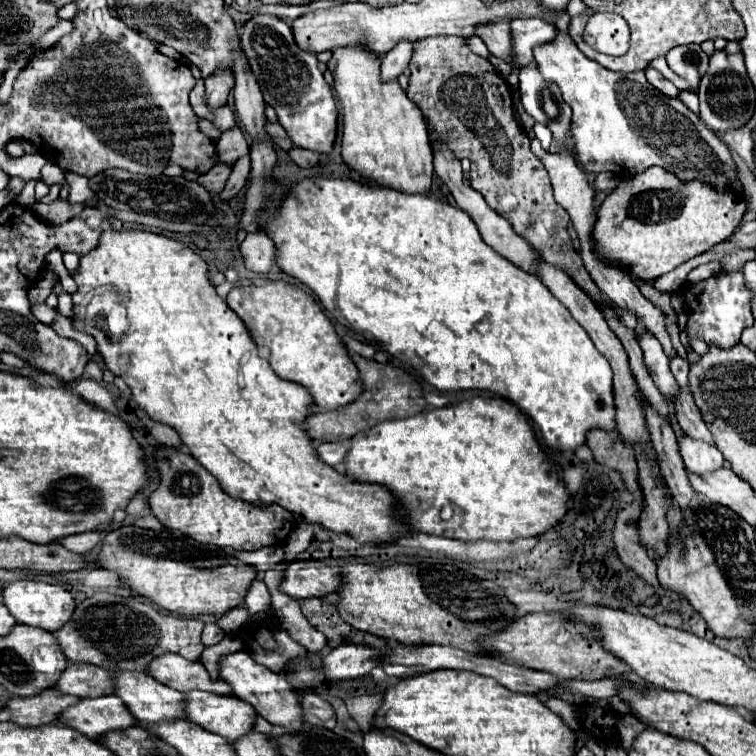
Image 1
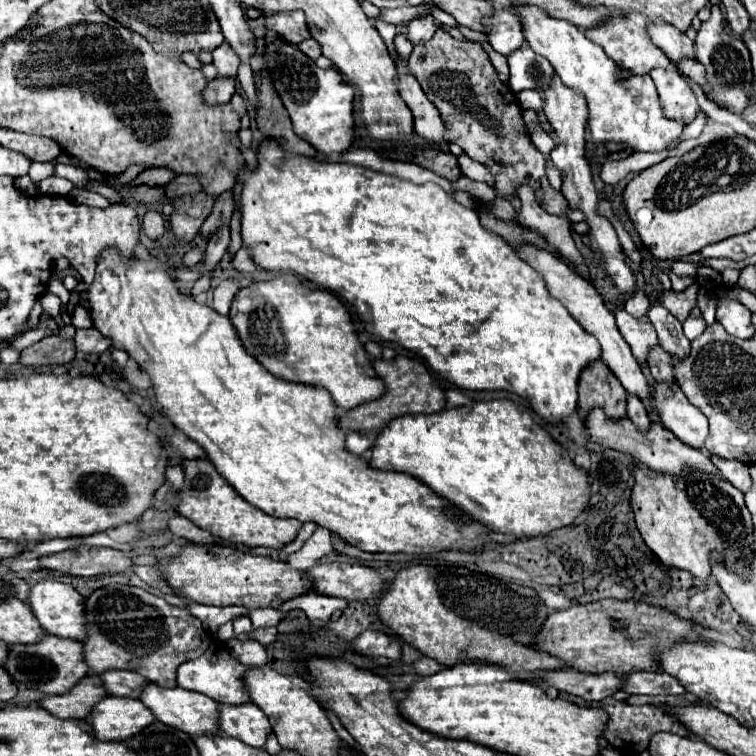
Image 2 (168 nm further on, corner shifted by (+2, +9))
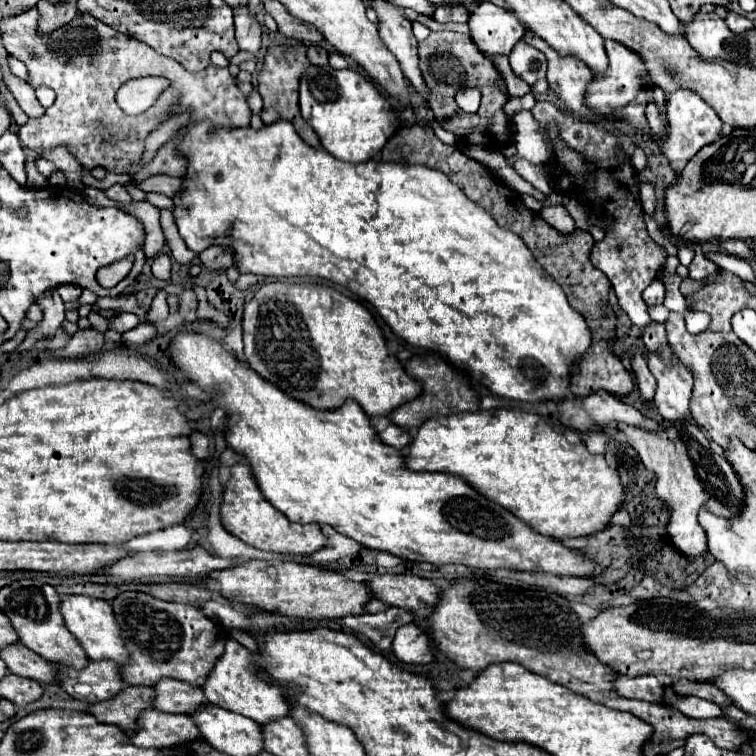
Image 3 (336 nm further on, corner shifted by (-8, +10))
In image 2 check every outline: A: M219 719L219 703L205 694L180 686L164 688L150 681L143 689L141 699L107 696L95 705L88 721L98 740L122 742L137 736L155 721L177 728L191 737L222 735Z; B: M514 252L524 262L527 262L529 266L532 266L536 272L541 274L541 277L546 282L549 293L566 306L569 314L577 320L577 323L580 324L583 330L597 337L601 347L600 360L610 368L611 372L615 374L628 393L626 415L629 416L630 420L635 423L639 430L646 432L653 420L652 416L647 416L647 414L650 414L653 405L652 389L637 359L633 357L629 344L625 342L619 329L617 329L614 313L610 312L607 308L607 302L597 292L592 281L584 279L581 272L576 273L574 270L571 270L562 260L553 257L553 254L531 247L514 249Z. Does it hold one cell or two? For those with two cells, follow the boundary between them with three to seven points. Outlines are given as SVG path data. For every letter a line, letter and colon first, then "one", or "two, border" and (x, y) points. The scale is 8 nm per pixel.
A: two, border (140, 699), (150, 710), (157, 720)
B: two, border (628, 394), (634, 394), (650, 410)

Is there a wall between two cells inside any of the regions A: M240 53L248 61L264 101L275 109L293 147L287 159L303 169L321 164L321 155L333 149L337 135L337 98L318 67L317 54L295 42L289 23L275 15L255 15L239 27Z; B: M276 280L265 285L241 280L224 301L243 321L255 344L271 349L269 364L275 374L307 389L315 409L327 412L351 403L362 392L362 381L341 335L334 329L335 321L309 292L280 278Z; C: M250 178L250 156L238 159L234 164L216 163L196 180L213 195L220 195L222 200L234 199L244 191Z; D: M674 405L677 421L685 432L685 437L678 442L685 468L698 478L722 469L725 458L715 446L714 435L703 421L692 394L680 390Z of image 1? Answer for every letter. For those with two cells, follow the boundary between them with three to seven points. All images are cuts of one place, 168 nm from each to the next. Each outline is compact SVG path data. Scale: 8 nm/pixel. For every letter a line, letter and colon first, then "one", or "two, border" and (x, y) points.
A: two, border (293, 146), (296, 145), (310, 149), (320, 155)
B: one
C: two, border (231, 165), (230, 173), (219, 194)
D: two, border (685, 436), (687, 435), (714, 446)

